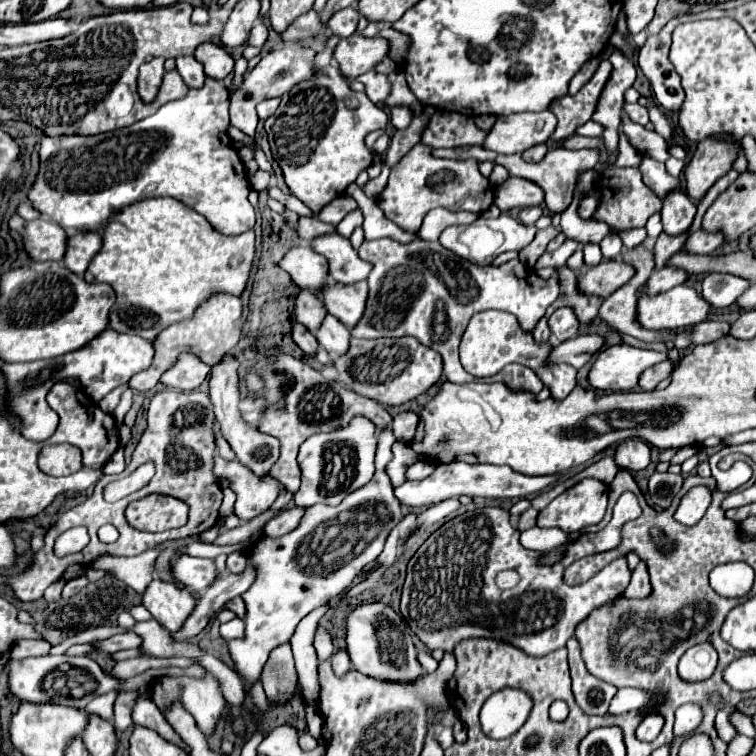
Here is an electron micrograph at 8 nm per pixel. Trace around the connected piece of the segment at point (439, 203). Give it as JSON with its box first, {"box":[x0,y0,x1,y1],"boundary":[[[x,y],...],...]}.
{"box":[375,145,493,233],"boundary":[[[415,145],[405,157],[403,163],[395,165],[395,171],[389,175],[389,183],[383,193],[375,199],[379,209],[391,219],[395,225],[409,233],[417,233],[423,217],[433,207],[445,207],[449,211],[471,211],[483,213],[493,203],[493,189],[487,177],[481,175],[477,169],[475,159],[465,161],[451,161],[451,159],[437,159],[431,155],[431,147]]]}

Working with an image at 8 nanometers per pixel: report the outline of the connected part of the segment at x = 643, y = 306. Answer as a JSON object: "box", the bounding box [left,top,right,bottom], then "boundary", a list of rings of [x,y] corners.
{"box":[637,285,711,329],"boundary":[[[677,285],[669,293],[659,293],[655,297],[639,295],[637,311],[639,311],[637,319],[647,329],[681,329],[681,327],[689,327],[689,325],[707,321],[709,319],[709,313],[711,313],[711,305],[701,295],[697,295],[697,291],[693,287]]]}

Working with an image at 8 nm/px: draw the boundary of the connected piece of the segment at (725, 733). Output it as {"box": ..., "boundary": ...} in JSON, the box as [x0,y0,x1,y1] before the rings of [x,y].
{"box":[715,705,737,743],"boundary":[[[731,705],[731,707],[725,707],[725,709],[721,709],[721,711],[717,713],[715,727],[717,727],[719,737],[721,737],[723,741],[727,741],[727,743],[737,735],[737,729],[735,729],[735,727],[733,727],[733,723],[729,721],[729,715],[731,715],[731,713],[735,713],[735,711],[737,711],[737,707],[735,707],[735,705]]]}

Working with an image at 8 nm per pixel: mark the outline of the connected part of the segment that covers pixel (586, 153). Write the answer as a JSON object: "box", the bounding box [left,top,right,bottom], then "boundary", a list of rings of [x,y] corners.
{"box":[495,145,601,215],"boundary":[[[559,145],[559,147],[551,149],[547,153],[547,157],[543,157],[539,163],[527,163],[527,161],[523,161],[523,157],[519,153],[499,155],[495,159],[495,163],[505,165],[509,169],[509,173],[515,175],[515,177],[527,177],[527,179],[539,183],[539,187],[545,191],[545,205],[555,215],[555,213],[563,213],[571,205],[579,173],[593,169],[599,163],[599,153],[601,153],[599,149],[579,149],[579,151],[573,151],[573,149],[565,149],[563,145]]]}

